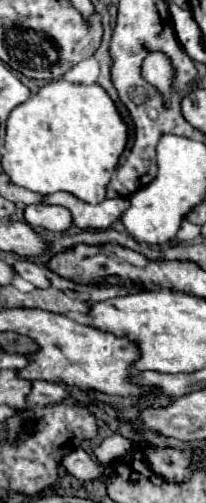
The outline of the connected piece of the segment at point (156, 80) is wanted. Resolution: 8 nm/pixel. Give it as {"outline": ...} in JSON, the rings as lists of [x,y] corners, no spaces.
{"outline":[[[162,52],[148,54],[142,64],[142,76],[146,82],[150,82],[152,86],[156,86],[162,92],[164,102],[168,104],[170,90],[172,90],[170,86],[172,86],[172,78],[174,78],[174,70],[170,66],[170,60]]]}

